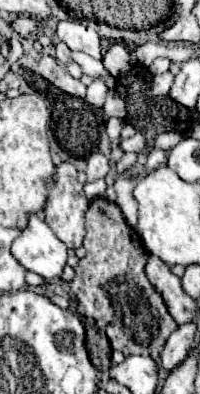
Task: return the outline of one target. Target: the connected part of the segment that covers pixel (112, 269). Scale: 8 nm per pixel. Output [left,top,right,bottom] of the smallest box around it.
[70,197,178,361]

